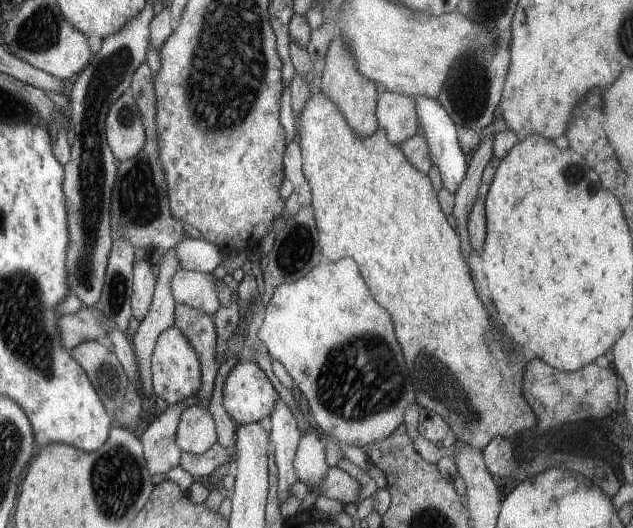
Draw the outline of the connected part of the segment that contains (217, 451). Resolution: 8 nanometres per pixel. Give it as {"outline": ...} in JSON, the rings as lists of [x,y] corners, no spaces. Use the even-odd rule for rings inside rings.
{"outline":[[[213,443],[213,446],[209,446],[209,450],[205,450],[203,454],[194,455],[181,451],[178,465],[181,466],[185,472],[189,472],[193,479],[205,482],[205,479],[217,466],[228,463],[234,460],[234,458],[235,446],[233,446],[233,448],[227,448]]]}

